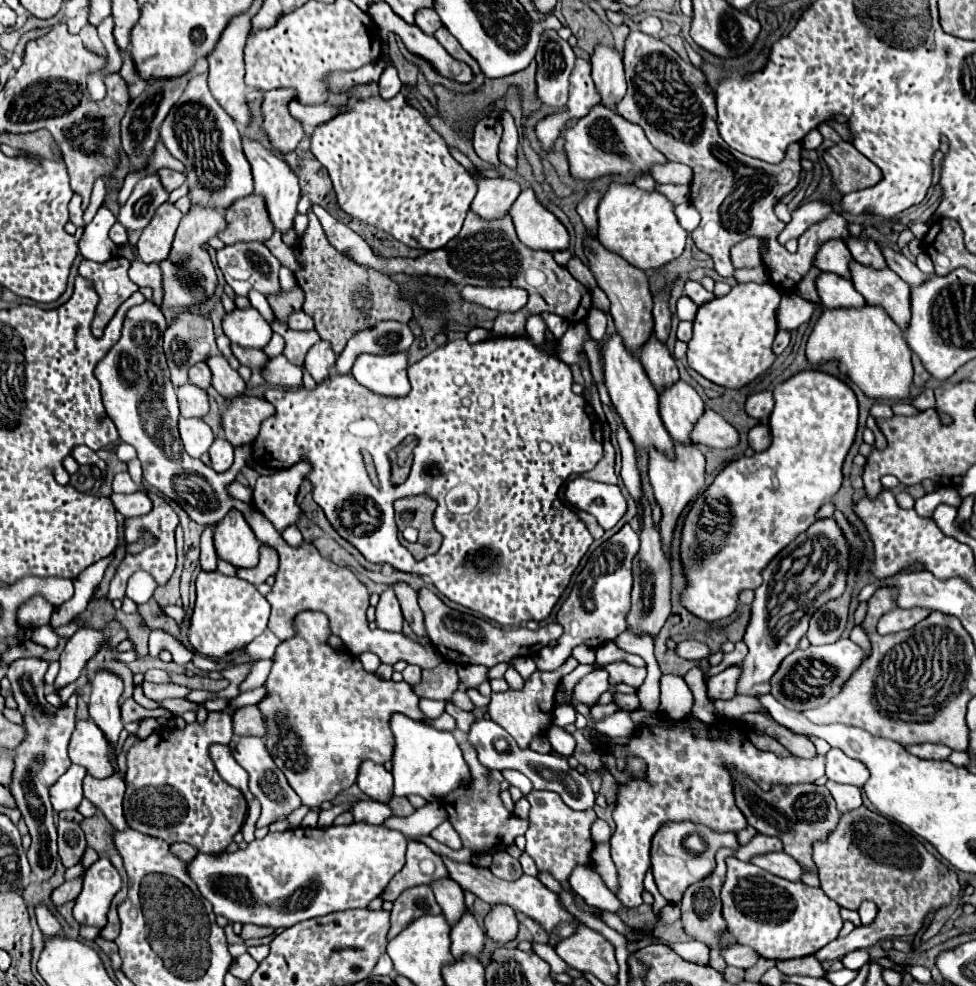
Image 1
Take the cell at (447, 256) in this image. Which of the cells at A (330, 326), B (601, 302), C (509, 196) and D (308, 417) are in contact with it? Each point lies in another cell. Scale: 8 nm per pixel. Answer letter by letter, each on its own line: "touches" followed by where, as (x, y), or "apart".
A: touches (344, 253)
B: touches (591, 298)
C: touches (486, 219)
D: touches (513, 335)

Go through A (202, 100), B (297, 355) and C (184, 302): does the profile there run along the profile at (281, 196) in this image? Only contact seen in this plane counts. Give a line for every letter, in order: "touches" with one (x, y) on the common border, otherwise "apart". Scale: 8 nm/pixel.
A: touches (250, 167)
B: apart
C: apart

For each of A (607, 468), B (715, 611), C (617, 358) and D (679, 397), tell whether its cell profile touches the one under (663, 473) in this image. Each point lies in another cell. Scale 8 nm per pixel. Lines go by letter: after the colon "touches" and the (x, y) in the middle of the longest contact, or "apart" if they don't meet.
A: apart
B: touches (698, 495)
C: touches (663, 453)
D: touches (685, 444)

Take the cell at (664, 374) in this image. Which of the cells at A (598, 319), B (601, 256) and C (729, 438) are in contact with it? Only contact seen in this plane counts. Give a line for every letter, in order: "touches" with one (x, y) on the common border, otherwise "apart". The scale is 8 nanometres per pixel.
A: apart
B: touches (643, 345)
C: apart

